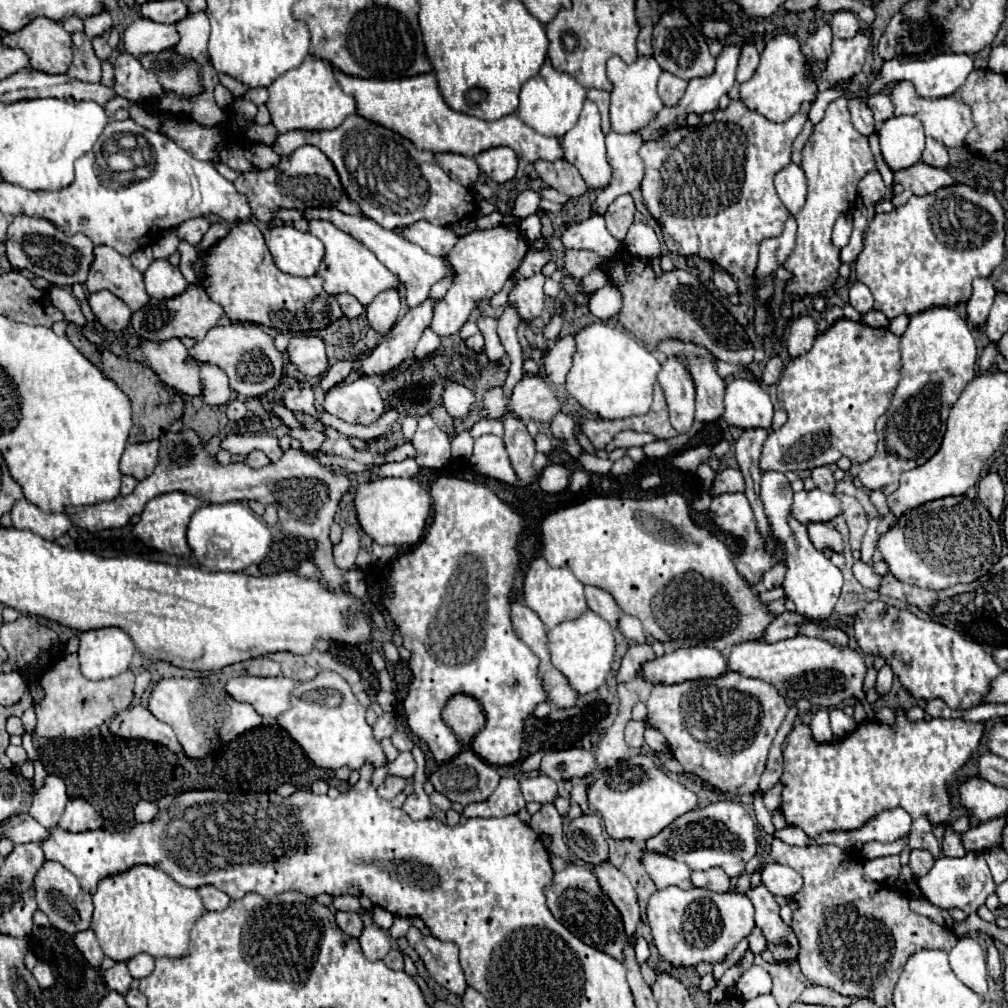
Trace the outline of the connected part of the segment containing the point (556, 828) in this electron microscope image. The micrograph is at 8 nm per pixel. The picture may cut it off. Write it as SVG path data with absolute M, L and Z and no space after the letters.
M544 804L530 820L530 828L538 834L550 834L552 836L552 846L550 852L562 856L564 860L570 860L568 846L562 840L562 816L554 808L554 804Z

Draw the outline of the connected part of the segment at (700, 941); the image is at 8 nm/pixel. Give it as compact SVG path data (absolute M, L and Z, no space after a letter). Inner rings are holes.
M670 886L656 890L648 898L646 916L660 956L676 968L696 966L698 962L716 964L754 928L754 908L746 896L734 892L716 894L702 888L680 890Z

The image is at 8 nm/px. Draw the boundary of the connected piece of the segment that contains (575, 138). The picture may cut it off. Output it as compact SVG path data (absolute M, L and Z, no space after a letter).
M586 100L584 102L584 108L582 108L582 114L576 122L576 126L572 130L566 132L564 140L562 140L562 148L564 148L564 158L574 164L578 168L578 172L582 174L586 186L588 186L588 192L590 190L602 190L610 184L612 180L612 168L606 160L606 148L604 148L604 132L602 132L602 126L600 126L600 112L596 108L594 102Z

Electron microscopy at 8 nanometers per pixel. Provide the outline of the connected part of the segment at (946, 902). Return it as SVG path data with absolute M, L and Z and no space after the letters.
M970 852L964 858L948 858L948 856L940 856L934 864L934 868L922 876L918 880L918 888L922 892L922 898L928 900L930 904L942 908L942 910L950 910L950 908L960 908L966 914L976 912L990 894L996 892L996 884L992 880L990 868L984 860L984 856L978 852Z

